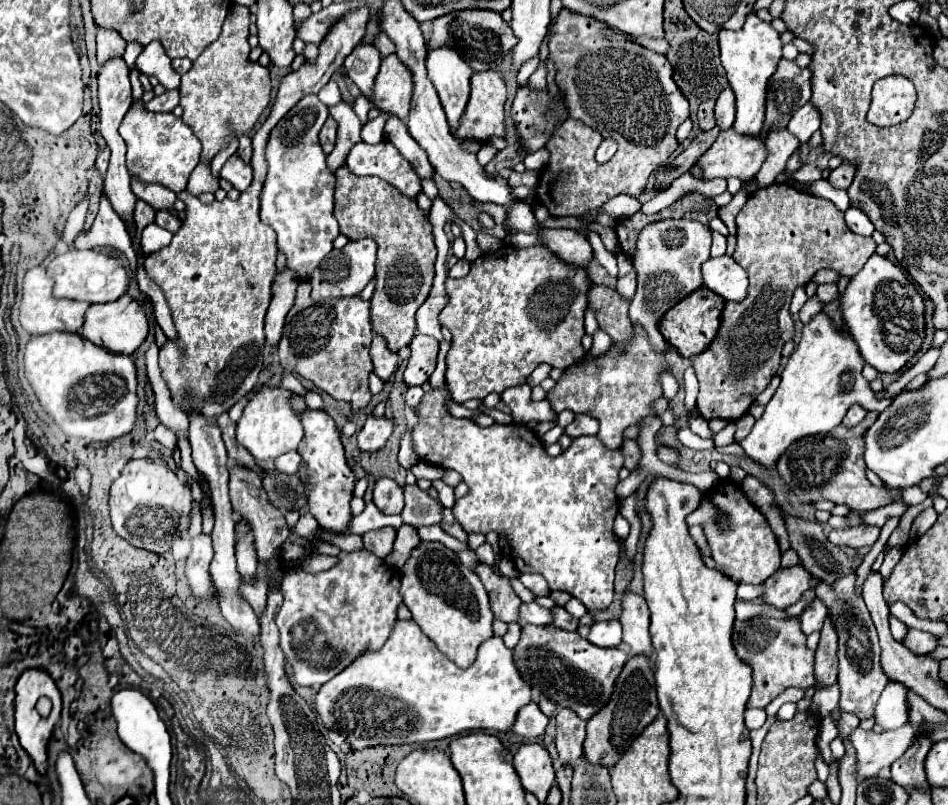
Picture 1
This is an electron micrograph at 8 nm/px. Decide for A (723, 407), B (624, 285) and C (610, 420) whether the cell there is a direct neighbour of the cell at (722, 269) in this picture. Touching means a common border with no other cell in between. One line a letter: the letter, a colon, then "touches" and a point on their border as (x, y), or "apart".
A: touches (747, 278)
B: apart
C: touches (701, 271)

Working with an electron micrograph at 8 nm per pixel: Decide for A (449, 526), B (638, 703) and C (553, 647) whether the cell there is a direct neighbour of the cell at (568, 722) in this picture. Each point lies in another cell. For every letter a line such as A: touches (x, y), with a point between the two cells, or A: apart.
A: apart
B: touches (584, 739)
C: touches (575, 712)

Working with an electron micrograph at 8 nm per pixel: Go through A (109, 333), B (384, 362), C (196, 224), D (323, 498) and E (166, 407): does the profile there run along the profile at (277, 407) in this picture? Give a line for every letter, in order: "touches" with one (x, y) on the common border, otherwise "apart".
A: apart
B: apart
C: touches (255, 389)
D: touches (302, 431)
E: apart

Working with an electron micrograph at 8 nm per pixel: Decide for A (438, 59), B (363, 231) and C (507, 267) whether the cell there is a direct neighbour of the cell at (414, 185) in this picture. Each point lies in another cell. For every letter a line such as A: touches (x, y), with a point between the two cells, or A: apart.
A: apart
B: touches (381, 178)
C: apart

